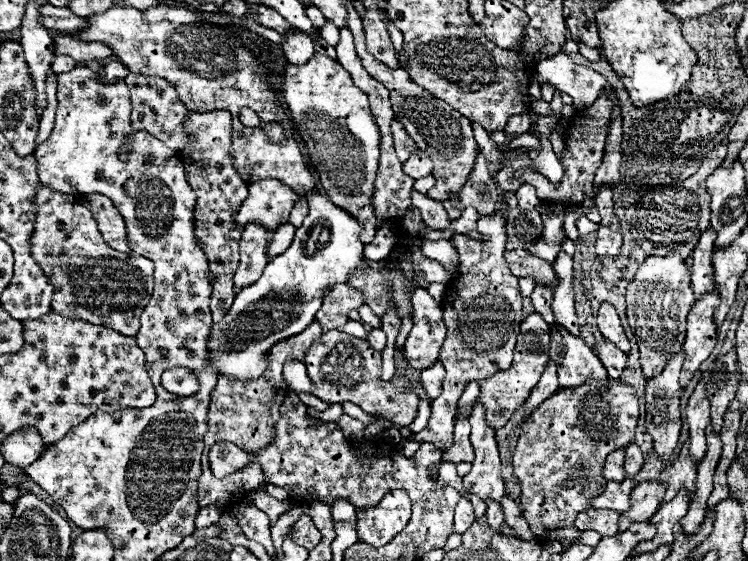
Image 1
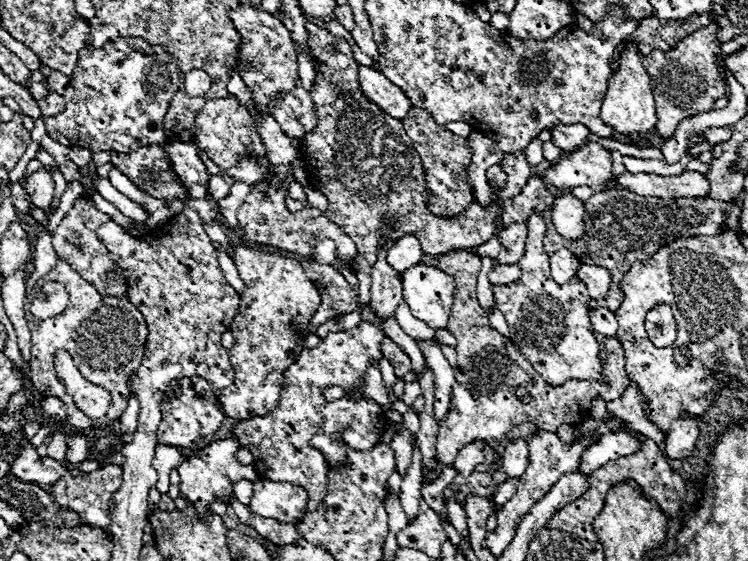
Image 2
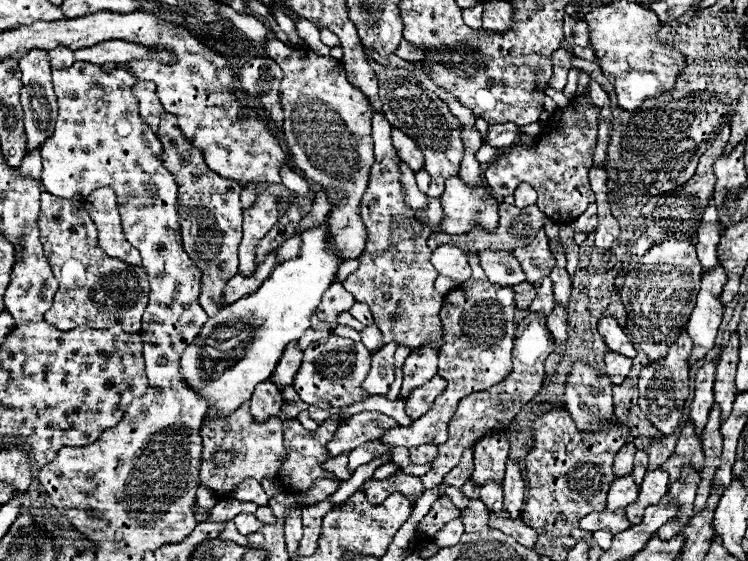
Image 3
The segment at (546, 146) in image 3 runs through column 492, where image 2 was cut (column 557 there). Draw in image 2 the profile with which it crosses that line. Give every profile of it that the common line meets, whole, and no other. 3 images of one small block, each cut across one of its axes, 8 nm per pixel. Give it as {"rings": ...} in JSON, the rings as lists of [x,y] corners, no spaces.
{"rings":[[[586,142],[582,148],[570,152],[560,162],[544,170],[542,180],[558,192],[568,192],[576,186],[590,186],[600,192],[602,182],[612,178],[612,160],[606,148],[598,142]]]}

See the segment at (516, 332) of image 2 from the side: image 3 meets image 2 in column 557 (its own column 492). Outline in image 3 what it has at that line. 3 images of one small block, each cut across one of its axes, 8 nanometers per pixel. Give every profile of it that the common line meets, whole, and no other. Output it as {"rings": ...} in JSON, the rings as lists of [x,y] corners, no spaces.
{"rings":[[[466,252],[472,266],[472,276],[456,290],[446,294],[440,320],[444,330],[444,346],[440,350],[438,374],[448,382],[446,390],[436,398],[432,410],[420,416],[412,426],[400,426],[384,432],[380,438],[388,446],[420,446],[420,444],[444,444],[448,440],[448,422],[456,412],[458,402],[476,392],[492,388],[512,372],[512,340],[514,340],[514,286],[492,284],[480,268],[477,253]]]}

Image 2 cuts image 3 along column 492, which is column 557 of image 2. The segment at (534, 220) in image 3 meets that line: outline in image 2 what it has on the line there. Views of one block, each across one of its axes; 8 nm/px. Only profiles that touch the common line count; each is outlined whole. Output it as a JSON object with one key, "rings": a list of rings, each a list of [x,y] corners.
{"rings":[[[616,188],[616,192],[592,194],[592,198],[584,202],[584,210],[586,210],[584,236],[580,236],[578,240],[570,240],[556,232],[552,224],[552,208],[546,208],[542,212],[548,228],[544,238],[544,248],[548,254],[566,248],[584,264],[604,266],[612,276],[608,296],[603,300],[591,299],[588,305],[590,309],[604,307],[612,312],[616,312],[624,296],[623,292],[618,290],[618,284],[636,260],[648,260],[662,246],[684,236],[716,236],[722,232],[724,218],[728,216],[728,204],[722,200],[704,200],[704,198],[652,200],[652,196],[650,198],[632,196],[632,192],[624,192],[620,188]]]}

